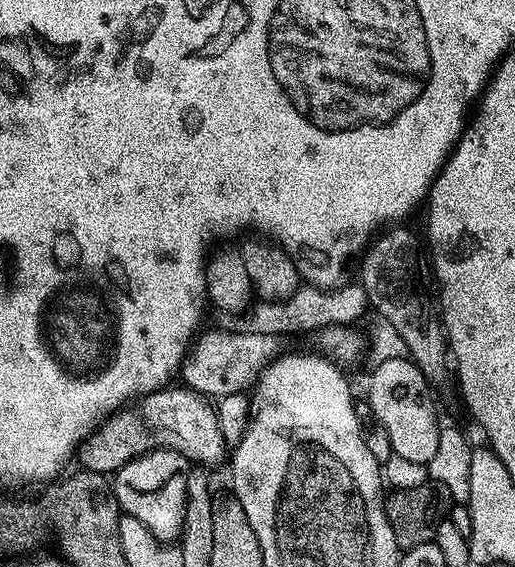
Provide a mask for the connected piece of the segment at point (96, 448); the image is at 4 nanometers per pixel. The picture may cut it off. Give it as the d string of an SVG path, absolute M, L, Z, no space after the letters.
M189 387L174 388L157 389L155 393L149 393L146 397L138 398L137 401L127 404L106 418L80 446L76 457L77 460L82 460L80 462L81 468L113 475L119 469L123 469L130 461L135 461L137 457L143 457L145 453L151 453L153 449L175 449L177 453L186 456L187 462L198 467L218 465L222 460L223 464L228 457L228 446L224 435L220 433L217 408L195 389Z

